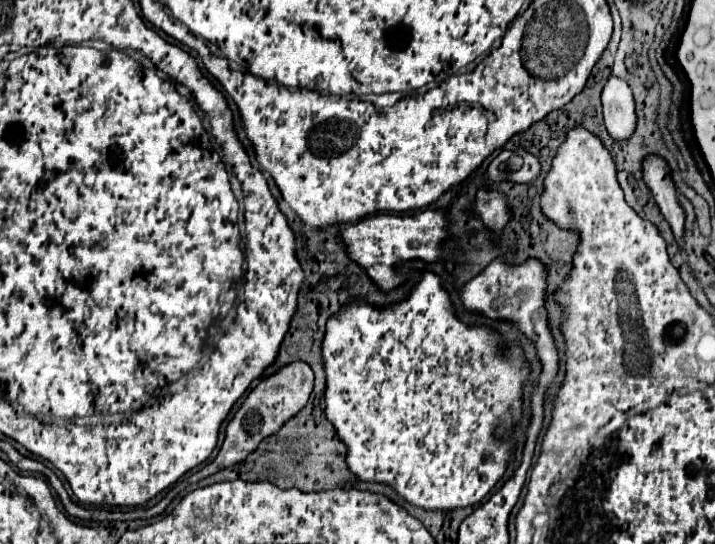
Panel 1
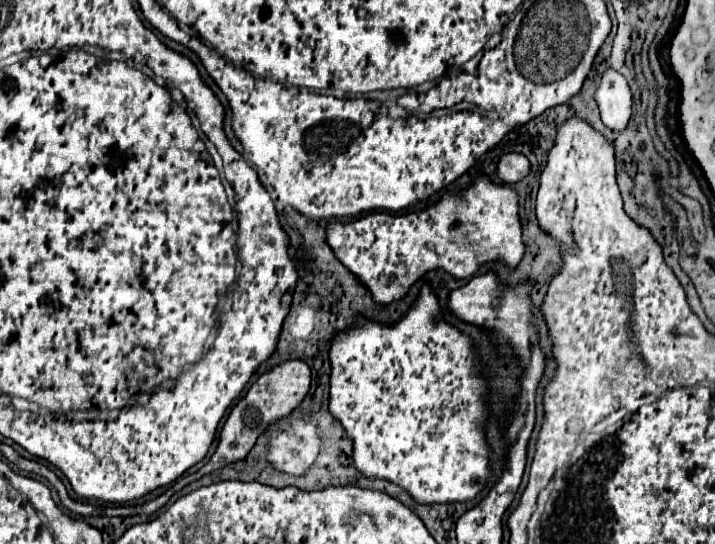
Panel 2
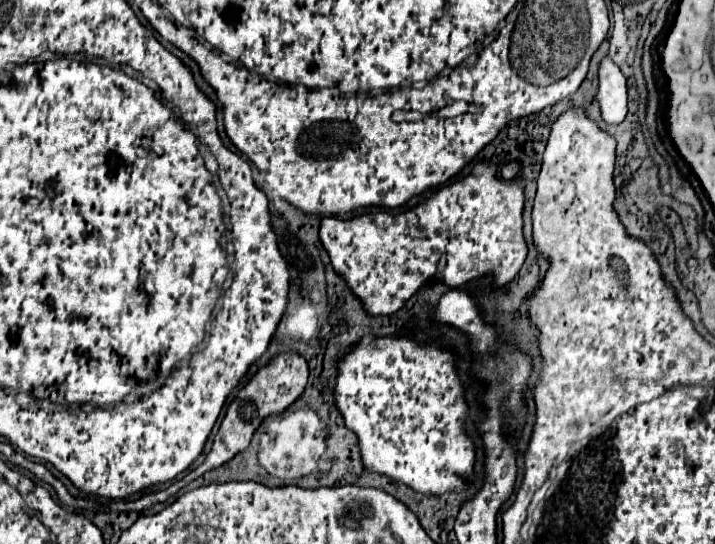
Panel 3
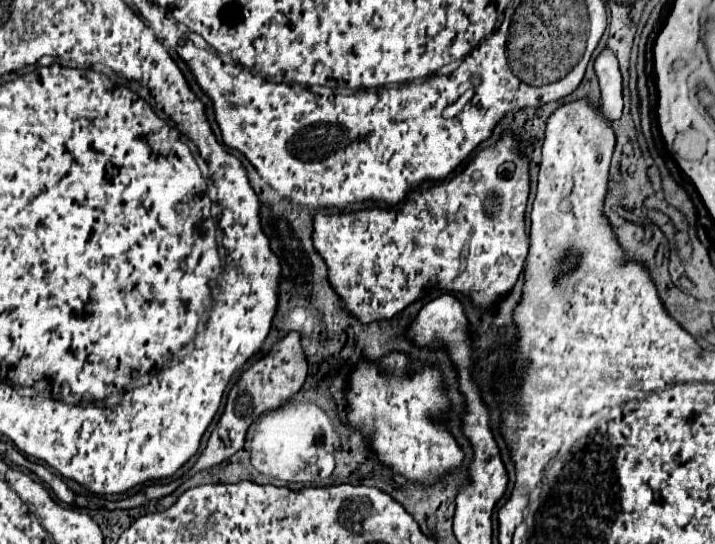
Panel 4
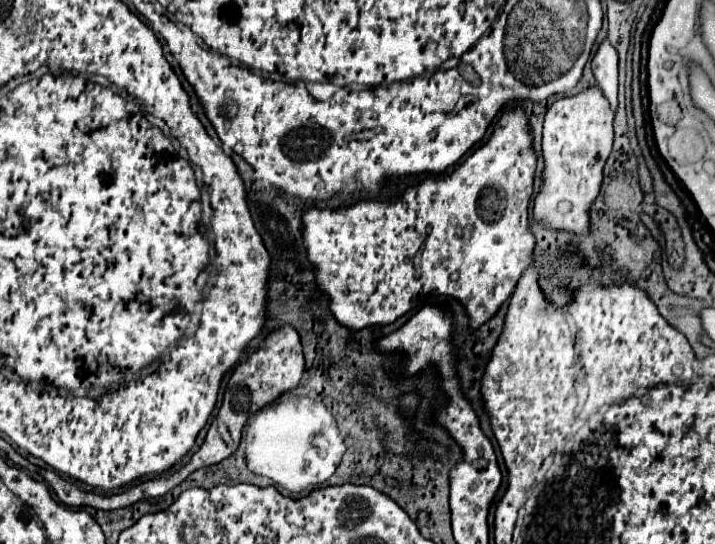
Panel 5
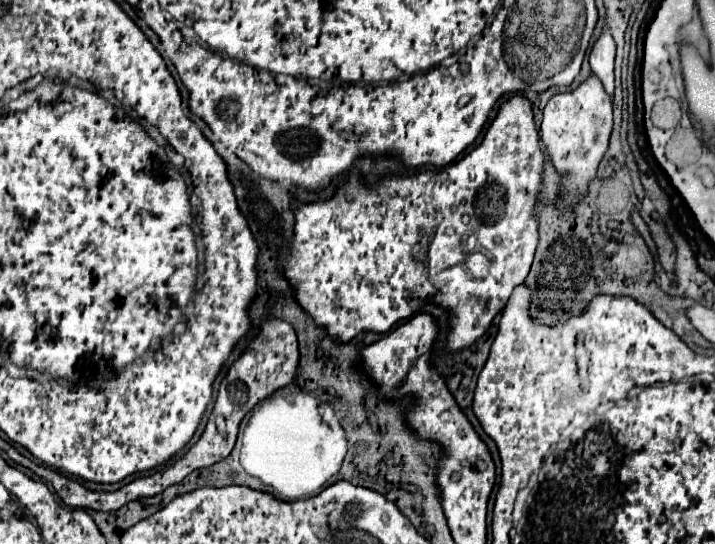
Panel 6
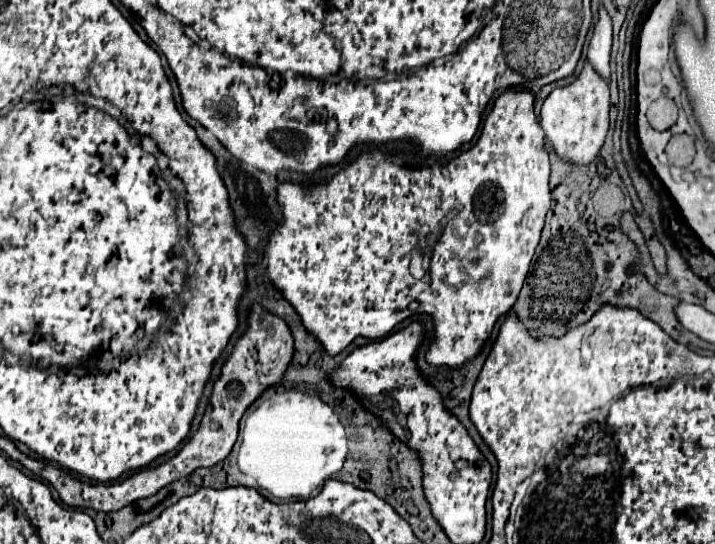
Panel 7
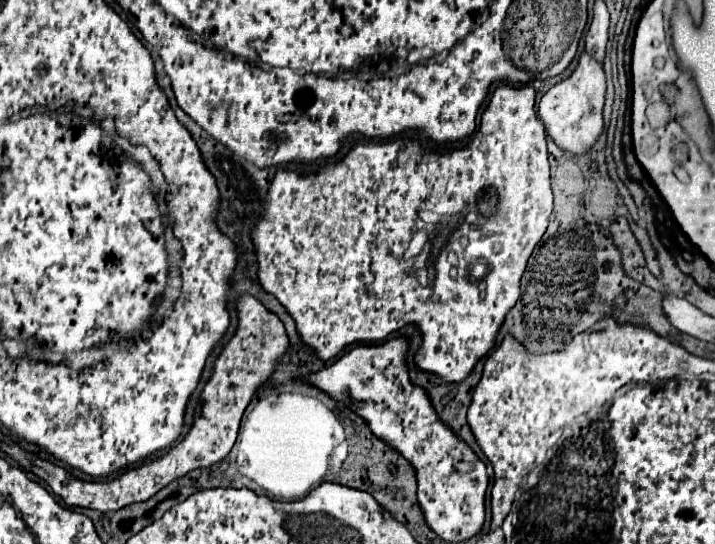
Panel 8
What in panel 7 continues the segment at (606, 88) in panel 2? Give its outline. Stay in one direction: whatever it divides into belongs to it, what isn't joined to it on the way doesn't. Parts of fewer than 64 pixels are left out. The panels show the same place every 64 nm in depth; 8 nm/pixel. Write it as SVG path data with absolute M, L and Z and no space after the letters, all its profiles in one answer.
M600 8L600 20L594 28L594 36L588 46L588 62L610 84L610 52L612 52L612 24L604 8Z

